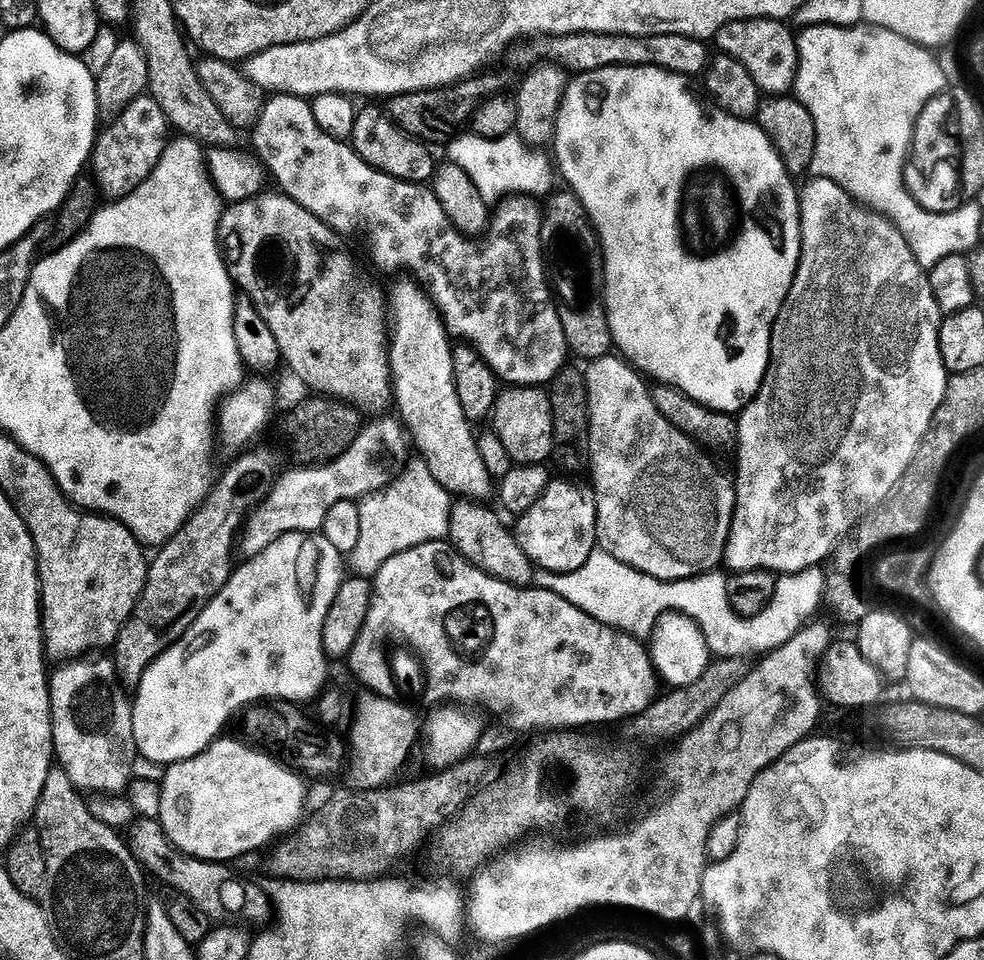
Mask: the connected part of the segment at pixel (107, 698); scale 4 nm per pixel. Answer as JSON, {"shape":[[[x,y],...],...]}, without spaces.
{"shape":[[[81,658],[63,665],[65,670],[72,670],[72,696],[52,696],[52,747],[59,767],[63,768],[70,782],[74,782],[81,793],[115,797],[128,792],[128,783],[133,783],[134,780],[132,767],[138,759],[132,717],[133,701],[130,699],[129,689],[124,687],[116,673],[114,660],[92,659],[96,658]]]}

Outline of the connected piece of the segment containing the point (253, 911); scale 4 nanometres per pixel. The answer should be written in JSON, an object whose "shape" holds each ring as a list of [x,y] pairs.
{"shape":[[[159,819],[138,821],[133,826],[132,833],[127,833],[126,840],[149,877],[157,876],[179,895],[188,896],[198,902],[198,906],[202,906],[202,910],[206,910],[206,914],[212,917],[213,921],[249,926],[248,924],[264,924],[268,915],[273,915],[273,901],[268,901],[267,894],[258,885],[251,884],[248,880],[239,880],[228,869],[231,867],[227,863],[196,860],[192,856],[184,855],[170,842]]]}

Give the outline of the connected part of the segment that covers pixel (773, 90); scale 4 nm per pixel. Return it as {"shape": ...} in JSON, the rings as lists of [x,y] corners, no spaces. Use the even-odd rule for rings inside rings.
{"shape":[[[739,20],[736,26],[730,28],[740,28],[742,32],[734,34],[728,32],[728,44],[724,42],[724,31],[718,30],[714,37],[714,44],[725,56],[733,56],[754,78],[754,82],[760,87],[761,93],[772,98],[780,98],[793,91],[796,83],[796,67],[800,65],[798,50],[796,49],[797,37],[792,36],[788,29],[789,25],[783,20]]]}

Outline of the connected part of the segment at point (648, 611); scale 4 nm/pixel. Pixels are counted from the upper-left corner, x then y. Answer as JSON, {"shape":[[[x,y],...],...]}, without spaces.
{"shape":[[[604,548],[592,552],[590,558],[578,570],[572,572],[550,572],[539,569],[533,583],[540,588],[550,589],[572,605],[578,606],[596,621],[602,622],[620,632],[629,633],[639,640],[651,637],[656,628],[652,618],[656,612],[664,611],[664,604],[648,602],[644,596],[640,600],[640,576],[642,572],[626,566],[621,557],[616,557]]]}

